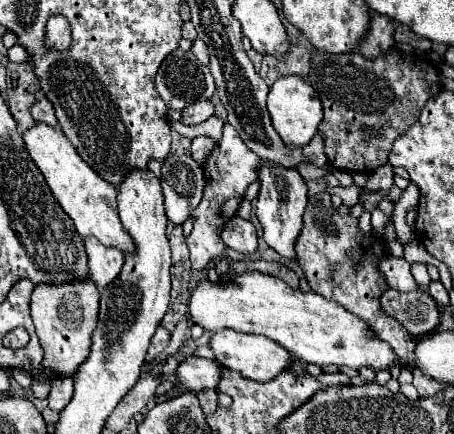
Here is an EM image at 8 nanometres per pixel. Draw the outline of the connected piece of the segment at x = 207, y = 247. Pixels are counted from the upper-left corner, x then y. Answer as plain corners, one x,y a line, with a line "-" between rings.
225,124
223,126
223,138
217,142
217,146
213,148
213,152
205,164
207,188
205,188
201,204
193,212
193,232
187,236
187,246
191,252
191,264
195,270
205,268
207,262
217,258
225,250
225,244
219,238
219,230
223,228
223,222
227,222
231,216
235,216
247,186
257,180
255,168
259,164
261,164
261,158
257,154
253,154
243,144
243,140
239,138
239,134
235,132
235,128
231,124

